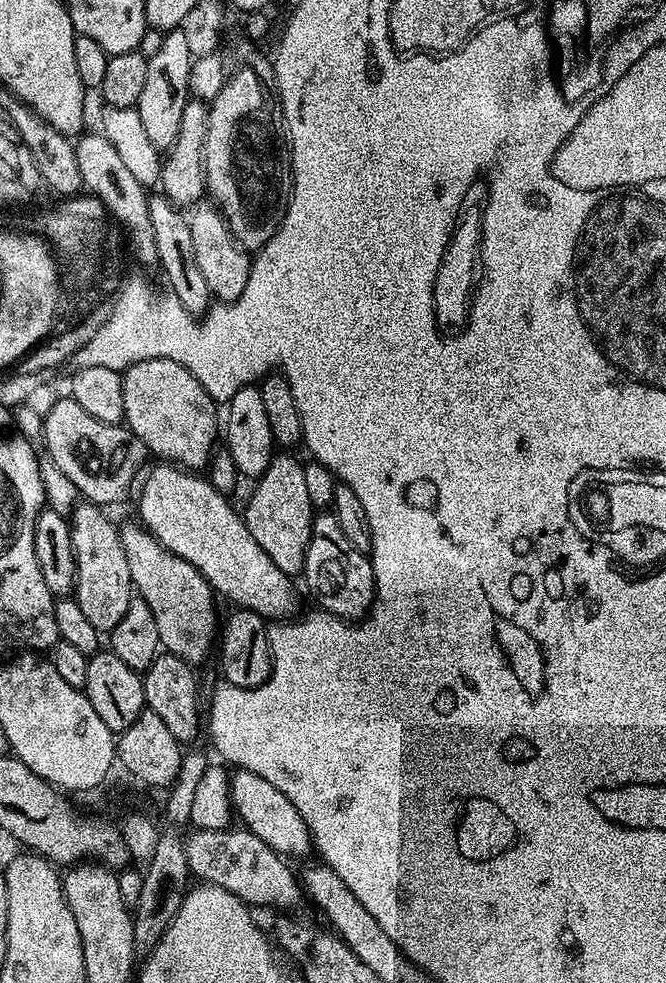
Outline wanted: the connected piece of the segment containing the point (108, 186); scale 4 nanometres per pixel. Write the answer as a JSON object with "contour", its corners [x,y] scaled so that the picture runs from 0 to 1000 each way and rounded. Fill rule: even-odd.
{"contour":[[[155,136],[132,137],[122,137],[113,143],[117,173],[123,177],[128,192],[162,211],[168,223],[189,237],[189,248],[197,259],[200,256],[213,268],[233,270],[231,230],[225,230],[224,196],[218,188],[210,187],[207,181],[201,181],[201,177],[195,177],[195,172],[183,165],[177,153],[171,153],[171,149]]]}

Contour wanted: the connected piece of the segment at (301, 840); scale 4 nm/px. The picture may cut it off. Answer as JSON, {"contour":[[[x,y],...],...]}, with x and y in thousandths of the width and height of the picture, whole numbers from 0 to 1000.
{"contour":[[[353,782],[350,786],[344,790],[344,806],[350,825],[356,833],[363,834],[362,839],[426,873],[435,872],[437,867],[450,871],[449,873],[467,872],[471,867],[468,849],[453,828],[441,824],[441,816],[435,816],[435,812],[429,812],[423,804],[417,804],[414,800],[399,795],[399,791],[389,790],[380,784]]]}

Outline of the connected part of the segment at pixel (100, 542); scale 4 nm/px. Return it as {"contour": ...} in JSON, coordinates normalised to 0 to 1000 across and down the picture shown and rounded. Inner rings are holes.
{"contour":[[[120,511],[120,514],[110,521],[105,521],[105,547],[114,569],[111,609],[117,612],[117,616],[123,616],[129,630],[152,645],[167,645],[171,637],[177,637],[177,633],[183,633],[183,628],[189,625],[189,616],[195,616],[195,612],[201,609],[201,599],[195,588],[195,576],[189,576],[189,560],[183,560],[180,540],[176,534],[168,534],[167,527],[156,521],[161,520],[152,514]]]}

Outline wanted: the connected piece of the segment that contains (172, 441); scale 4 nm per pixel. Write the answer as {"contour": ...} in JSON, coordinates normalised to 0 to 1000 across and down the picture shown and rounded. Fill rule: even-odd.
{"contour":[[[255,364],[210,366],[188,374],[183,389],[185,430],[213,446],[224,461],[246,470],[269,472],[284,478],[311,477],[327,444],[326,408],[309,401],[303,389]]]}

